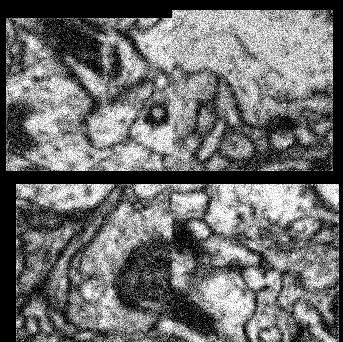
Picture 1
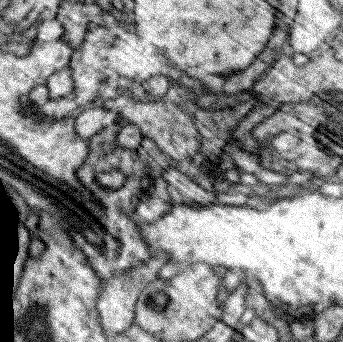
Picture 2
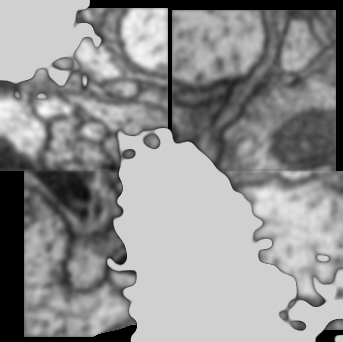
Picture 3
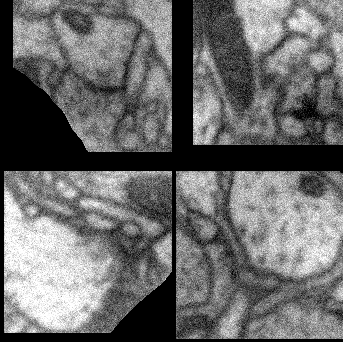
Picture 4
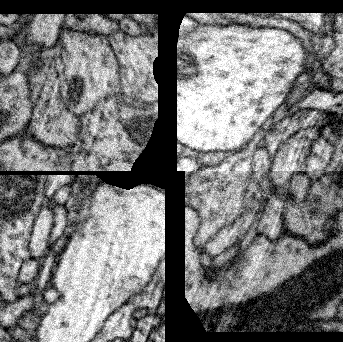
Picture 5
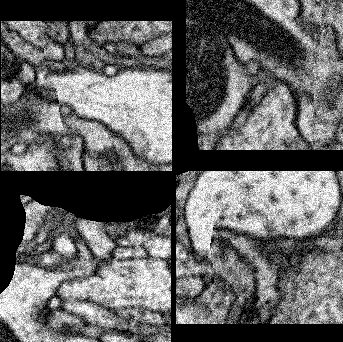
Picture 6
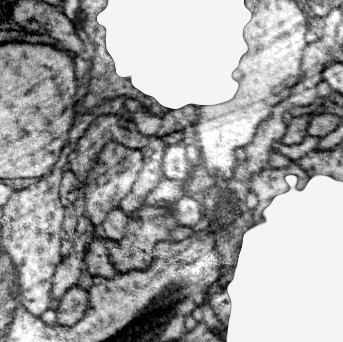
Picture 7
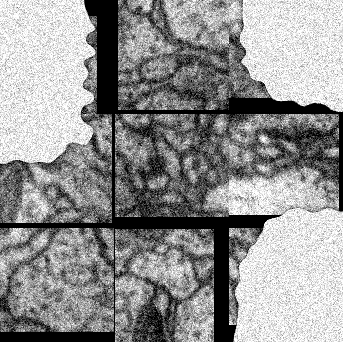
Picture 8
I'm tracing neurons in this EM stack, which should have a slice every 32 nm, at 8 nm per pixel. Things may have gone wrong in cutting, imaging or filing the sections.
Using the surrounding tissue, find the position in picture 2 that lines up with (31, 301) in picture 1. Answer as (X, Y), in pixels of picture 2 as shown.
(223, 159)

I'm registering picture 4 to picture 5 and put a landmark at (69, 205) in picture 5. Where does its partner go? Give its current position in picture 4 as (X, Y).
(114, 232)

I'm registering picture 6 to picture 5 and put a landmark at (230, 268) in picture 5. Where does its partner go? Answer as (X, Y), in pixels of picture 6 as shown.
(58, 330)

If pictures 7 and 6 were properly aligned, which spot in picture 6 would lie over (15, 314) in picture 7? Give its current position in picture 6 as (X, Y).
(56, 272)

